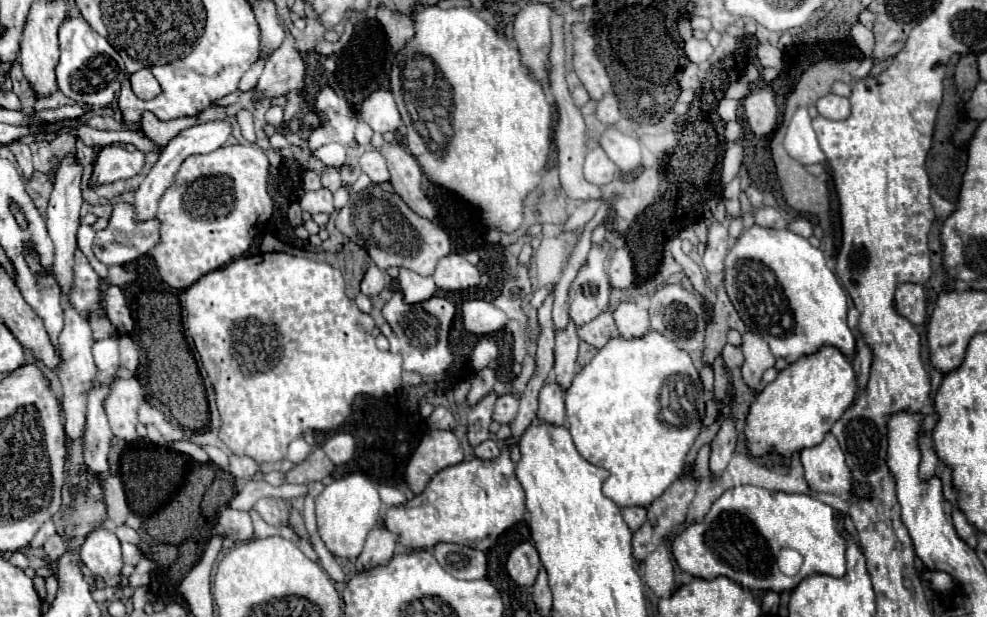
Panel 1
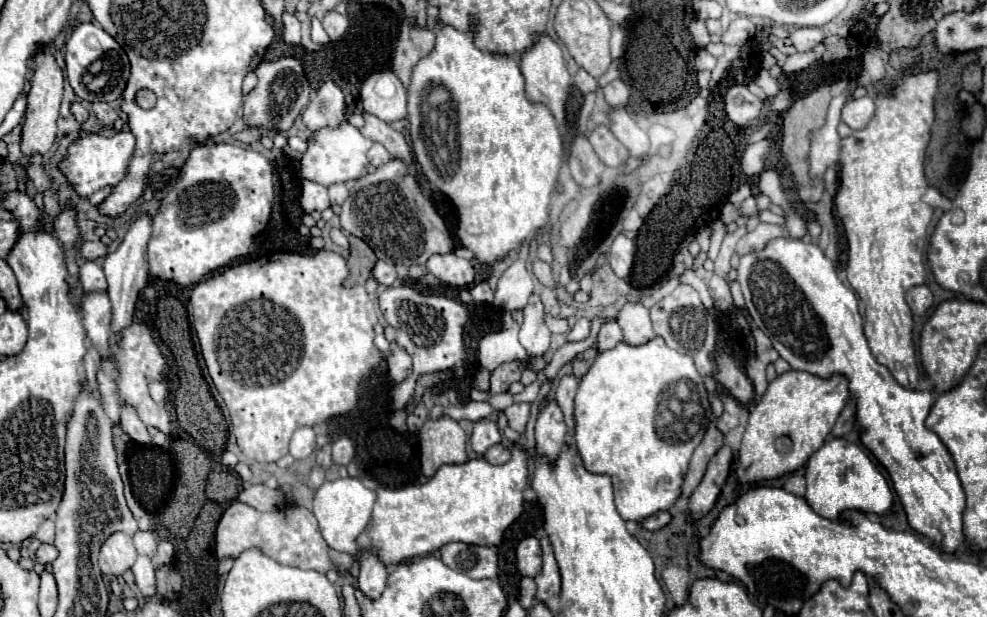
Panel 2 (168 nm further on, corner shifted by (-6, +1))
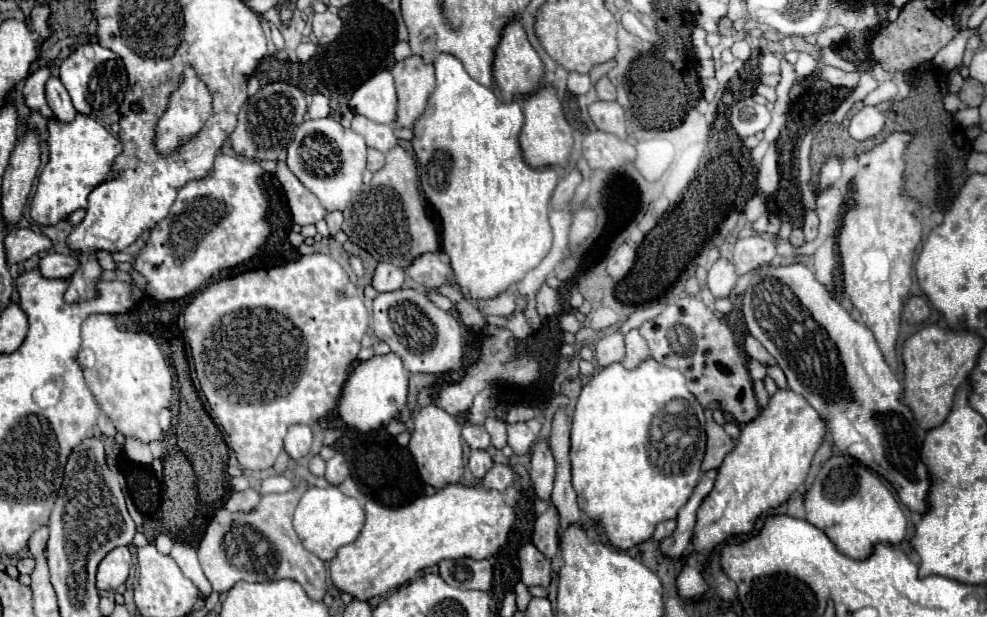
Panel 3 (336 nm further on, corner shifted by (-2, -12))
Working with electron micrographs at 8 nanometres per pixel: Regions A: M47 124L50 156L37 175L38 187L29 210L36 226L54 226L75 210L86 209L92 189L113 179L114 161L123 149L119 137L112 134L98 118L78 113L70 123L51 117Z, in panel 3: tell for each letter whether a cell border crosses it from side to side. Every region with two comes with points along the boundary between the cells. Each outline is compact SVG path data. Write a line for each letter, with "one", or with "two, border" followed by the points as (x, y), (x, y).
A: one

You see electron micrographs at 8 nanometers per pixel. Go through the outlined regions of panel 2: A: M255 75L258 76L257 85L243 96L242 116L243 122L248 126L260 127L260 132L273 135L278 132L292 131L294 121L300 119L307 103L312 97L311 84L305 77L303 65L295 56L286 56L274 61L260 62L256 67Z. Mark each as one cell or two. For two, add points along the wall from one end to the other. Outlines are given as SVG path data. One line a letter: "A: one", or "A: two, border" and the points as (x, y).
A: one

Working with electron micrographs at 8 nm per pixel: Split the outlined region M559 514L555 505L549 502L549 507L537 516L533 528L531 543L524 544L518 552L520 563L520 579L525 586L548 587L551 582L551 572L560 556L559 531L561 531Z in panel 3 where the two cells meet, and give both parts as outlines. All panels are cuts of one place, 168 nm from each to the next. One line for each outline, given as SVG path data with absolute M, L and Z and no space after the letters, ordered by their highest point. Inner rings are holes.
M549 502L546 512L537 516L535 520L531 543L536 545L536 549L543 553L551 564L555 562L554 556L556 556L556 560L560 556L559 531L561 529L558 511L555 505Z
M534 543L524 544L518 552L520 579L525 586L548 587L554 564L536 549Z

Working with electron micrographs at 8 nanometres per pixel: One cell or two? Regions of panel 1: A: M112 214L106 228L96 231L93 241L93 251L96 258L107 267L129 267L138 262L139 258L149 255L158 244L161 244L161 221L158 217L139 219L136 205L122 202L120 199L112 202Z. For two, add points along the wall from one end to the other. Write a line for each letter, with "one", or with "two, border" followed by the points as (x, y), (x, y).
A: one

